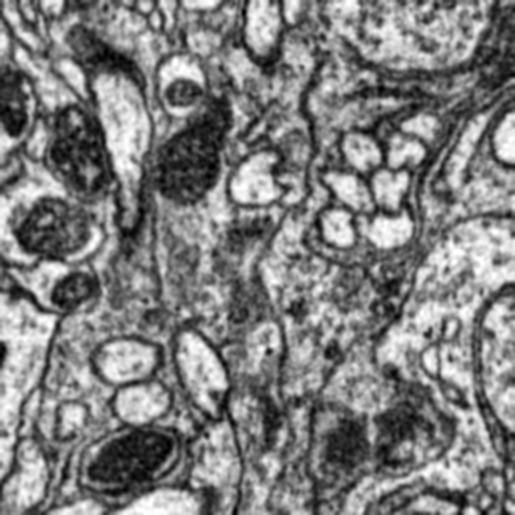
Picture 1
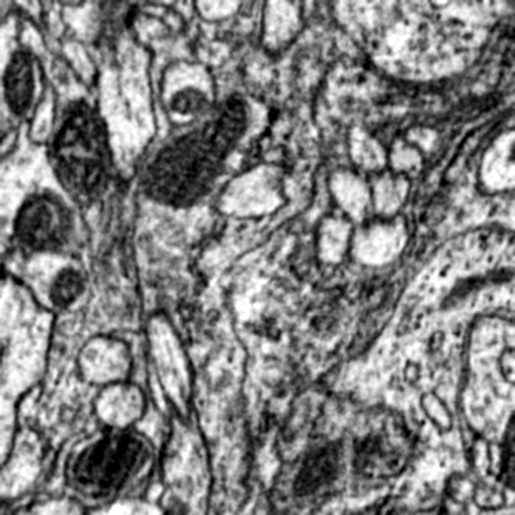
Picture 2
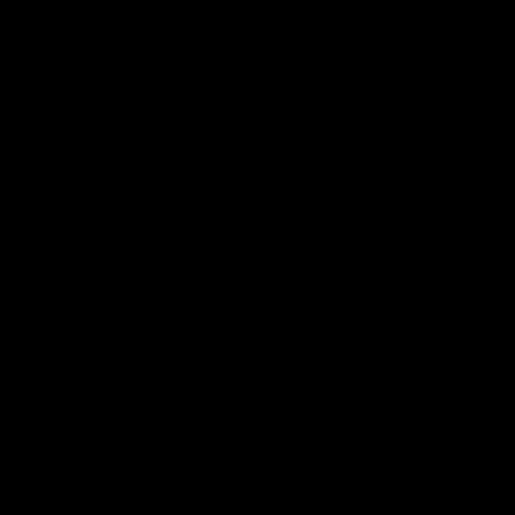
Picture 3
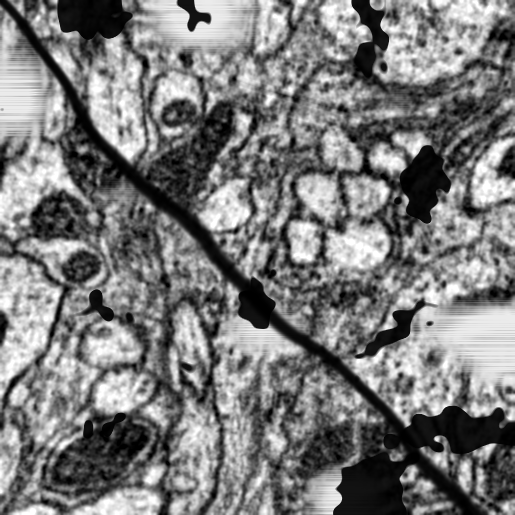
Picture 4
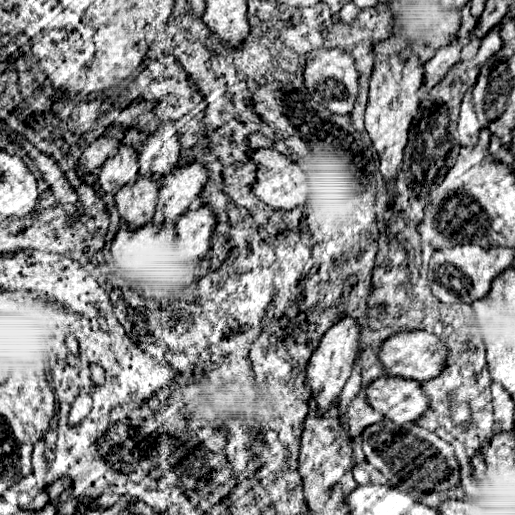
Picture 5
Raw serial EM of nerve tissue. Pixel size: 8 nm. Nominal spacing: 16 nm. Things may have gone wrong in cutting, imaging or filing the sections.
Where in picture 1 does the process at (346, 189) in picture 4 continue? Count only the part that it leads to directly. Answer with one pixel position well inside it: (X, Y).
(390, 187)

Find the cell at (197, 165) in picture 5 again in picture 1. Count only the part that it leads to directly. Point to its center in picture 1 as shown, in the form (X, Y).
(350, 188)

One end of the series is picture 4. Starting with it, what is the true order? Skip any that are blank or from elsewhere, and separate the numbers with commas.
4, 2, 5, 1

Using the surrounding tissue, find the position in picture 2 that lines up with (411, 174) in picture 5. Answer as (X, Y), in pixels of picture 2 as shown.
(99, 176)

